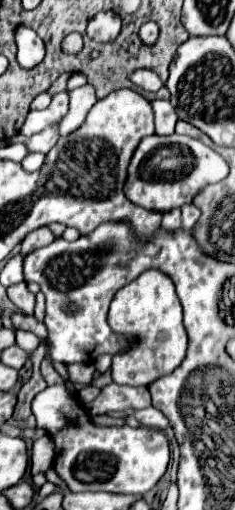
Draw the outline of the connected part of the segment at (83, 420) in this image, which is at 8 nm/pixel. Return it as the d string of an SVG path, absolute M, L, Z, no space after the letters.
M52 385L40 391L31 403L38 427L44 427L56 443L54 467L70 491L108 491L108 493L148 493L166 473L170 461L168 439L162 431L150 427L112 425L96 427L84 407L68 393L64 385Z

